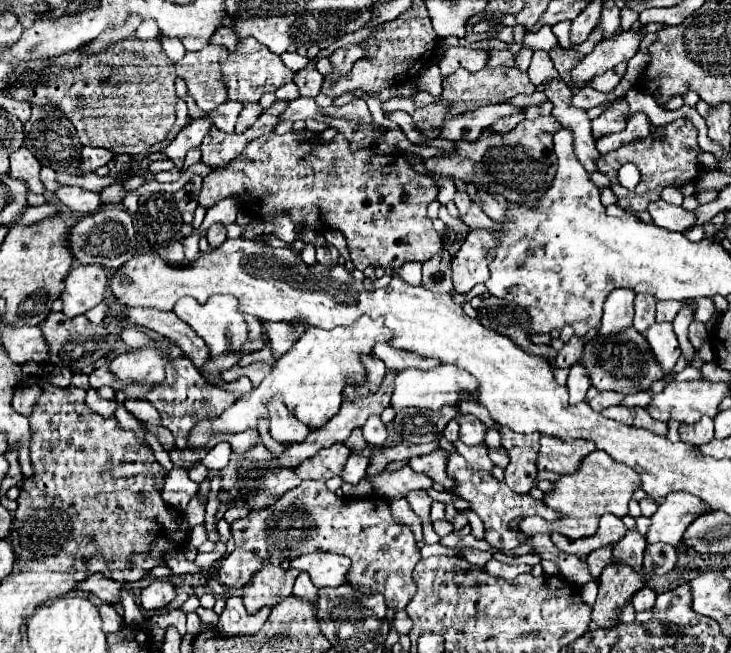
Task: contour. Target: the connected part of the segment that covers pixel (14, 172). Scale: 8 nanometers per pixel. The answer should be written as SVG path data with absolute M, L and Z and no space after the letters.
M25 146L13 150L11 156L9 156L9 160L11 160L11 170L9 170L9 174L11 174L13 178L25 180L31 192L41 194L41 192L45 190L43 184L41 184L41 180L39 180L39 168L41 168L41 164L37 162L37 158L35 158Z

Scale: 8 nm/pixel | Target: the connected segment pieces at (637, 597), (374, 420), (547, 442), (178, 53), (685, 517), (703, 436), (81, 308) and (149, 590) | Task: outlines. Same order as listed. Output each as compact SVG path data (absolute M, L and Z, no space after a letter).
M643 586L641 590L637 590L637 594L633 594L633 598L631 598L631 604L635 606L635 612L653 608L655 596L657 596L657 594L655 594L651 588L647 588L647 586Z
M371 416L365 426L363 426L363 436L367 440L367 444L371 446L383 446L385 444L385 438L387 438L387 430L385 430L385 424L379 416Z
M541 436L541 448L537 452L537 470L551 470L555 474L571 474L577 470L581 458L595 450L595 444L589 440L561 442L553 436Z
M162 38L161 44L164 52L173 61L180 61L186 54L186 50L178 38Z
M671 492L661 502L659 510L651 516L651 526L649 532L645 534L647 544L665 542L671 546L679 546L687 526L703 510L705 510L705 502L701 498L689 492Z
M701 418L695 424L681 424L679 428L681 440L689 442L693 446L701 446L713 440L713 420L711 418Z
M77 266L67 274L67 286L61 294L63 314L73 318L85 314L103 302L109 278L103 266Z
M153 580L147 588L141 590L141 606L147 610L163 608L175 598L173 584L169 580Z

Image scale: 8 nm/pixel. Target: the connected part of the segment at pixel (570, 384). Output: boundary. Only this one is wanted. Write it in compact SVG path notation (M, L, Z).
M581 364L571 366L566 386L569 393L569 404L575 405L577 402L585 400L585 394L587 394L587 390L591 386L591 380L587 378L587 372L585 372L585 368Z

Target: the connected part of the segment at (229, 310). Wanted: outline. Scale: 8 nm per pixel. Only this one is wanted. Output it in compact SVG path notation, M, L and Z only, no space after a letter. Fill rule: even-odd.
M213 296L205 304L197 304L193 298L181 298L175 304L173 312L183 322L187 322L197 332L197 336L201 336L205 340L205 344L211 350L211 358L219 358L221 354L227 354L227 352L239 354L241 348L243 348L243 344L249 342L249 328L247 328L247 322L245 322L243 314L237 310L235 298Z

